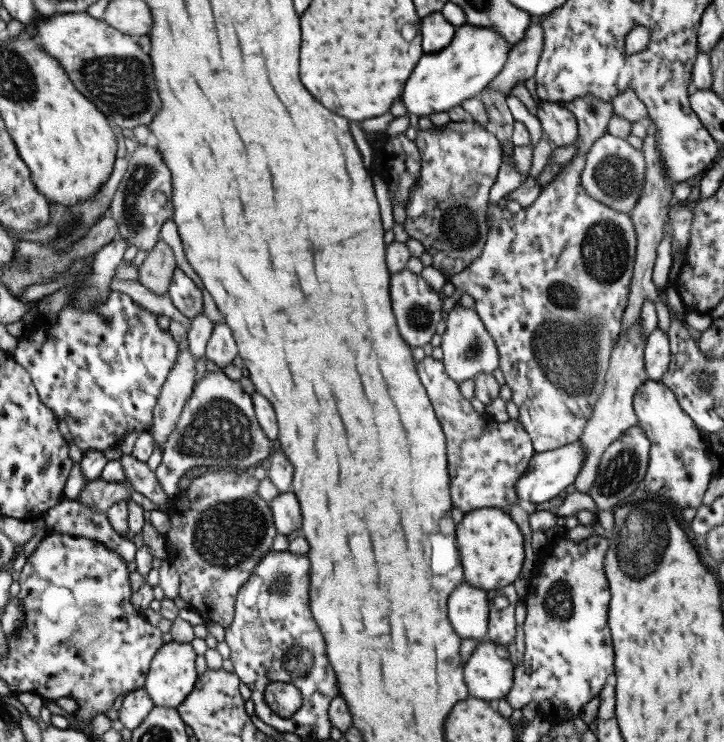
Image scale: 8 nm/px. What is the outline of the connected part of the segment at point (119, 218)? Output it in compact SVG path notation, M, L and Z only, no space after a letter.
M147 145L135 147L128 157L123 173L109 203L107 214L116 222L116 236L124 238L128 246L145 252L158 241L160 226L166 218L172 218L170 172L156 148Z

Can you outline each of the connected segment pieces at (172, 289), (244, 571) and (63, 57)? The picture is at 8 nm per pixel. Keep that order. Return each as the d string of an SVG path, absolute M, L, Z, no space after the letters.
M178 267L173 271L166 294L173 307L188 319L191 320L201 313L201 290Z
M222 469L205 471L191 479L187 488L167 504L165 513L170 526L163 536L166 540L166 556L178 575L178 596L188 604L188 608L197 611L205 622L215 622L222 627L231 624L237 592L260 558L270 550L276 535L270 508L267 501L257 496L257 485L258 480L249 472Z
M83 12L55 13L46 16L36 16L30 26L34 30L34 38L43 52L58 60L73 87L87 100L90 100L99 112L107 119L110 126L135 128L141 124L148 125L153 115L159 110L160 100L153 78L151 61L148 54L137 44L136 38L119 32L116 28L107 26L101 19L95 19Z

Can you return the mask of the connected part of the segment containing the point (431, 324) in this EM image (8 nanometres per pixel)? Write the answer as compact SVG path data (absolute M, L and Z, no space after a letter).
M407 269L390 273L388 292L399 336L411 349L423 347L435 334L436 324L441 319L438 292L430 288L419 274Z

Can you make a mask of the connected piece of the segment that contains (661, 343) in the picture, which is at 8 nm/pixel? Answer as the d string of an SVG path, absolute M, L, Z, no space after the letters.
M656 327L646 337L643 349L643 369L646 378L658 381L666 371L671 361L668 335Z

